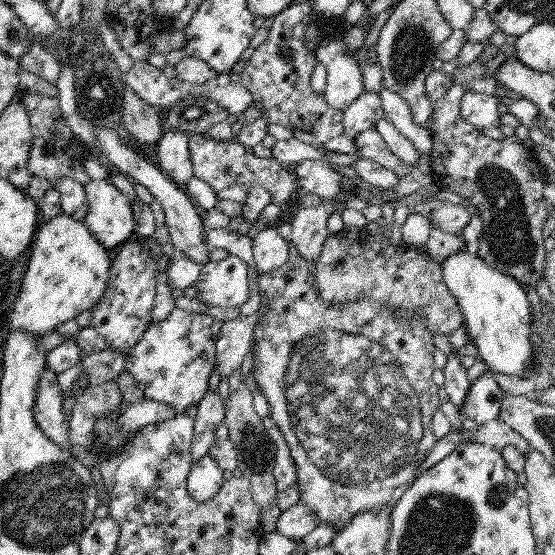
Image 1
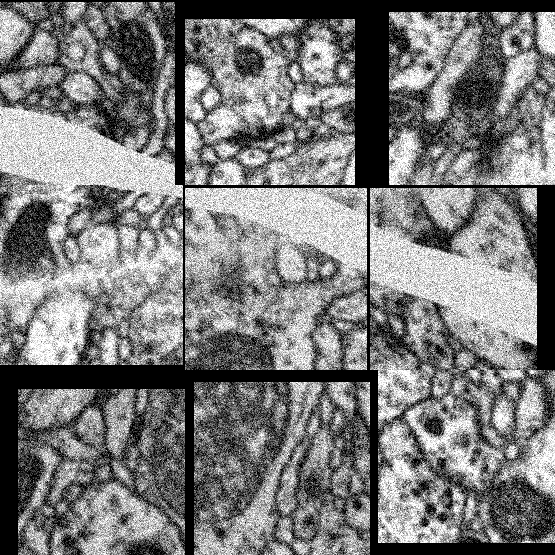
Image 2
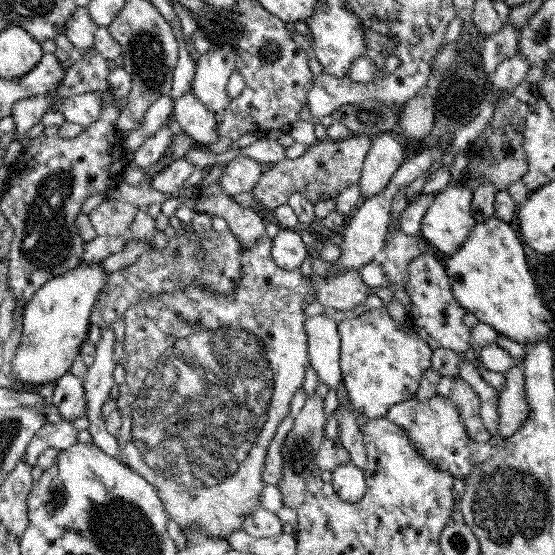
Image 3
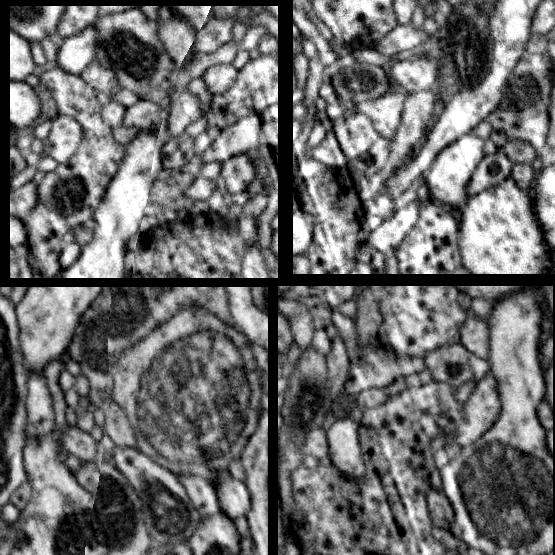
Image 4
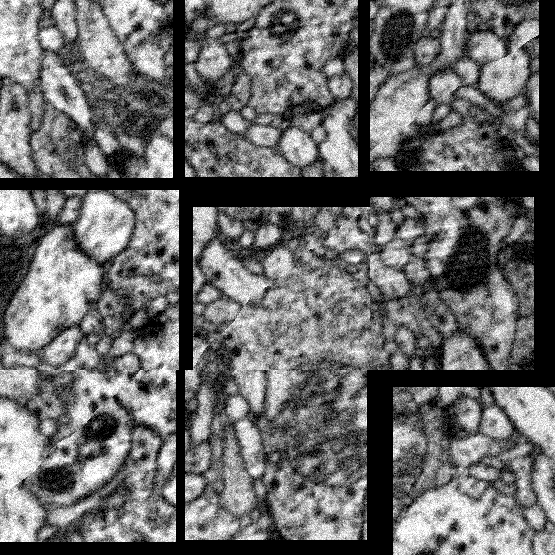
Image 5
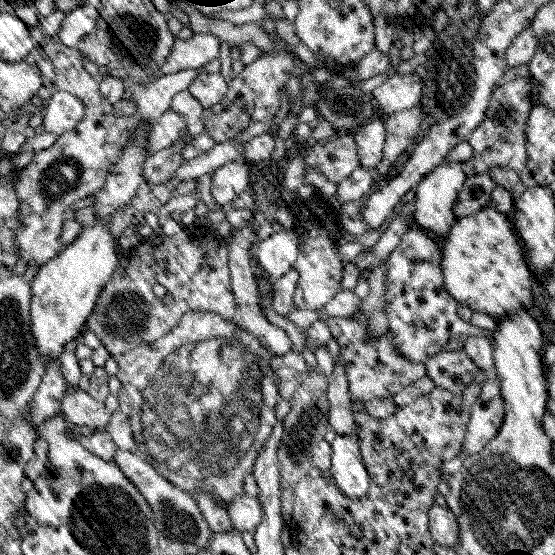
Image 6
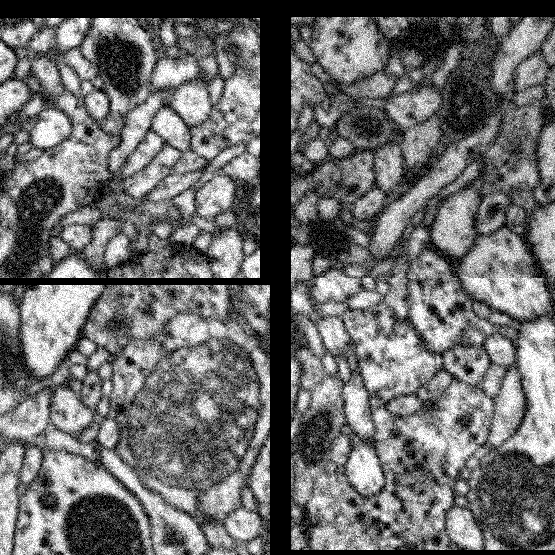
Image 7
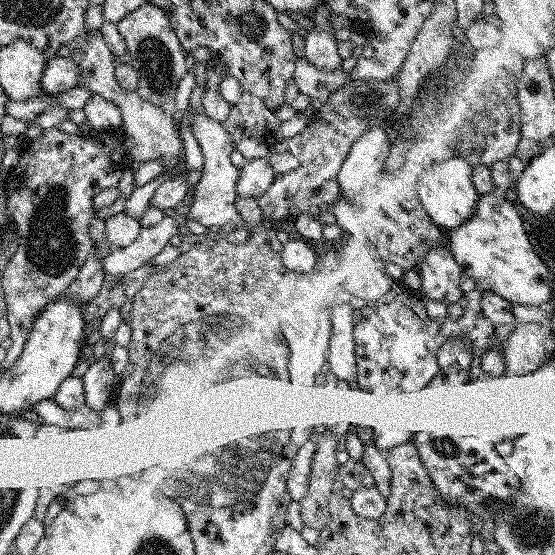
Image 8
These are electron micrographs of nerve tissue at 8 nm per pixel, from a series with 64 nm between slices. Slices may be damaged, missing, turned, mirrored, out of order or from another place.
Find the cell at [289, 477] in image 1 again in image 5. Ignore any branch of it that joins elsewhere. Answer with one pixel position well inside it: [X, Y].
[249, 439]

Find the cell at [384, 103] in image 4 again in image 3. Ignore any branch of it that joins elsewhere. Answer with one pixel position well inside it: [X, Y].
[386, 156]

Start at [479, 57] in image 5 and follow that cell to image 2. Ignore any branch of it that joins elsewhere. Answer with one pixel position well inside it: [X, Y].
[43, 49]

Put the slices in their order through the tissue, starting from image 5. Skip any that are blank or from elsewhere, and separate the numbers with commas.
5, 8, 2, 3, 1, 7, 6, 4

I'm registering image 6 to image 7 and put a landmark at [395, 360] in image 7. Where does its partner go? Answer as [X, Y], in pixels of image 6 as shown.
[382, 365]

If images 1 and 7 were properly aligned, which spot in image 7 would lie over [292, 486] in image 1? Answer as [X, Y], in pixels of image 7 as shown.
[254, 493]

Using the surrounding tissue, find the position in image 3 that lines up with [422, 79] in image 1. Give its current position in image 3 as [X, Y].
[132, 79]

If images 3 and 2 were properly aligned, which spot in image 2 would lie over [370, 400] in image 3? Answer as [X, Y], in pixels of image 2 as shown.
[383, 397]

